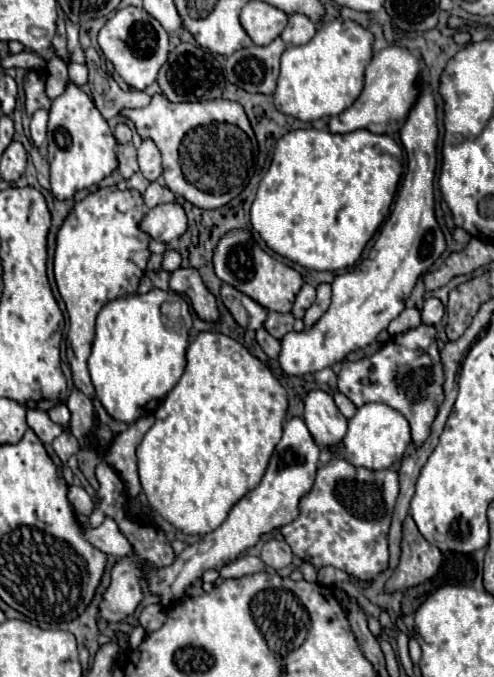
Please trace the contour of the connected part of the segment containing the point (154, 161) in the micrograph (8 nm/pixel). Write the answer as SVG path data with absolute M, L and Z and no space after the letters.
M144 139L138 147L138 165L142 175L148 181L156 181L162 175L162 163L160 163L160 151L152 143L152 139Z

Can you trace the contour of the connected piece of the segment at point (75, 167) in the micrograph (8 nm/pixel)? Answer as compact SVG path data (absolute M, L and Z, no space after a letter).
M72 81L66 91L54 99L48 121L48 161L50 161L50 185L58 201L72 199L76 191L88 189L118 169L116 139L106 119L100 115L92 99Z

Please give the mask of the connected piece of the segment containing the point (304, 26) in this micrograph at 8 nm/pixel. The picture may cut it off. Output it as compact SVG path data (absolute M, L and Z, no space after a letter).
M294 13L294 15L290 15L290 21L288 21L288 25L286 25L286 29L282 31L280 37L288 45L304 45L314 35L316 35L316 25L310 21L310 17Z

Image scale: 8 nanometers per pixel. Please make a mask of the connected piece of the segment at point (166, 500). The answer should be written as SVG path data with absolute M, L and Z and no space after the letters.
M200 333L188 347L188 353L186 353L186 359L188 359L188 365L186 365L186 371L184 375L180 377L180 381L176 383L176 387L172 391L168 391L168 395L164 397L162 405L158 407L156 411L156 423L150 427L150 431L144 435L142 443L138 445L138 469L140 469L140 481L142 481L142 491L148 499L148 505L158 511L170 525L174 525L178 531L182 531L184 535L206 535L206 533L212 533L228 515L228 511L232 509L232 505L242 499L250 489L254 489L266 467L268 467L268 461L270 461L270 455L276 447L276 443L280 441L280 435L282 435L282 423L286 419L286 407L288 407L288 399L286 399L286 389L280 385L280 381L272 375L272 371L262 365L256 357L252 357L248 353L246 347L242 347L238 341L222 335L222 333Z

